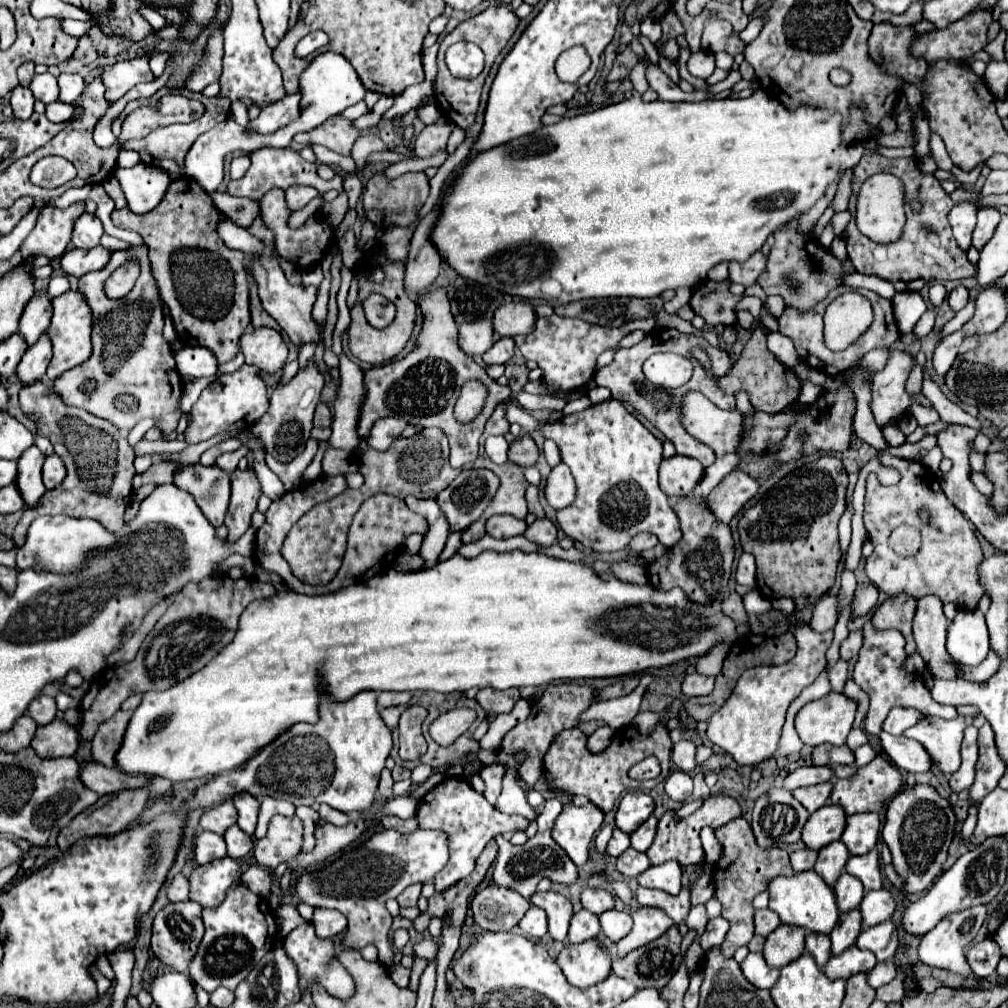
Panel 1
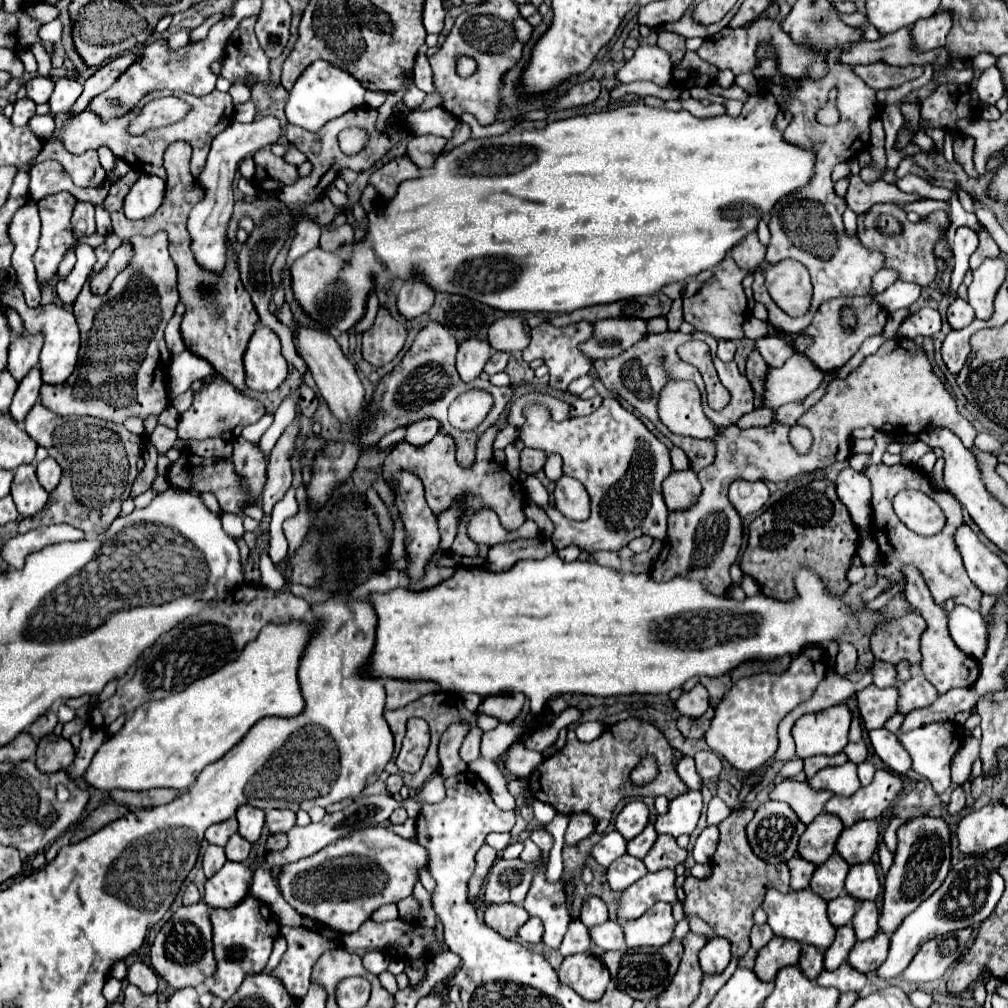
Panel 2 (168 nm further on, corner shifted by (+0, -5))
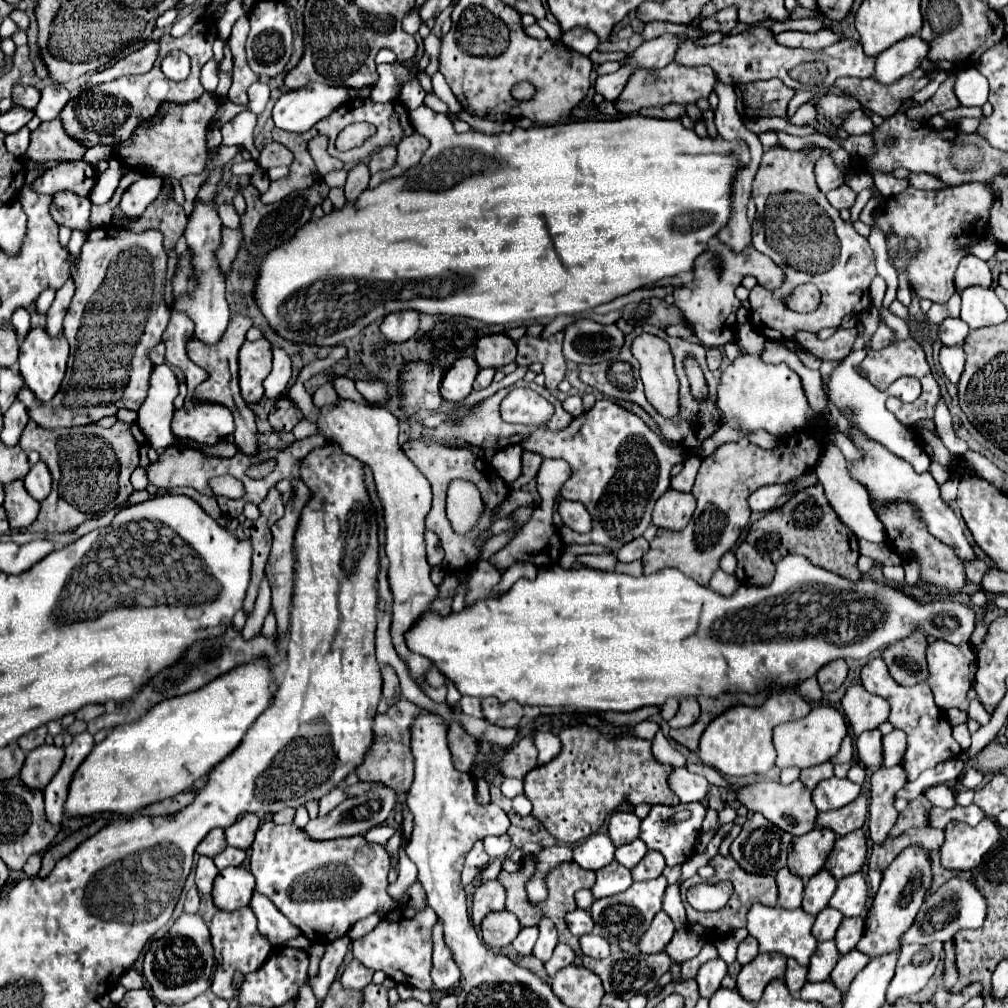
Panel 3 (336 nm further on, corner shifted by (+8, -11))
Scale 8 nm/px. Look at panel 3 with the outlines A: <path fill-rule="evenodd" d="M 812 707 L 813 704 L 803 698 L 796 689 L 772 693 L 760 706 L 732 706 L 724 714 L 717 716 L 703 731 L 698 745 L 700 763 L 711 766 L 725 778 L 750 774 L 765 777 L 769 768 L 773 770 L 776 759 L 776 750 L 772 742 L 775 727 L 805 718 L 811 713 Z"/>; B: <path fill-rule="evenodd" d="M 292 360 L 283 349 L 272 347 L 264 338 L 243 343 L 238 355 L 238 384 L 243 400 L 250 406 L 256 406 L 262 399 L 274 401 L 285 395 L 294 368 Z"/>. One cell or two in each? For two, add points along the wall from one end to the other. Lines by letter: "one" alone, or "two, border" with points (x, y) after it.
A: one
B: two, border (272, 347), (271, 369), (262, 381), (264, 398)

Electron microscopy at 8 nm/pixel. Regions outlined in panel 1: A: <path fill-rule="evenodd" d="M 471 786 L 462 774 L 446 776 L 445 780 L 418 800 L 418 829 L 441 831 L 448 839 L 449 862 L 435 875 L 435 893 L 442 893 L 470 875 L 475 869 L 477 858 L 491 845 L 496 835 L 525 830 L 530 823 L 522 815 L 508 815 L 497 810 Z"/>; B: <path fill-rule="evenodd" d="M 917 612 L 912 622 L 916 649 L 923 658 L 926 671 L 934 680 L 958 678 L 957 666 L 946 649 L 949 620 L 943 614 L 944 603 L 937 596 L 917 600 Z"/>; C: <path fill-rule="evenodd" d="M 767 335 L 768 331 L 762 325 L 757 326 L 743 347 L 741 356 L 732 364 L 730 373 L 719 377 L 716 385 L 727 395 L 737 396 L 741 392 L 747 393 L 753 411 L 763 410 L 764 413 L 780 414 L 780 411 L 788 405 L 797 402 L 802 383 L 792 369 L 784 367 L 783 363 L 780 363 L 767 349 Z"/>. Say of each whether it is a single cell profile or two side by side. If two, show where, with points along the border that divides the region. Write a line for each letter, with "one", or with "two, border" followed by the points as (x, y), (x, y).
A: one
B: one
C: one

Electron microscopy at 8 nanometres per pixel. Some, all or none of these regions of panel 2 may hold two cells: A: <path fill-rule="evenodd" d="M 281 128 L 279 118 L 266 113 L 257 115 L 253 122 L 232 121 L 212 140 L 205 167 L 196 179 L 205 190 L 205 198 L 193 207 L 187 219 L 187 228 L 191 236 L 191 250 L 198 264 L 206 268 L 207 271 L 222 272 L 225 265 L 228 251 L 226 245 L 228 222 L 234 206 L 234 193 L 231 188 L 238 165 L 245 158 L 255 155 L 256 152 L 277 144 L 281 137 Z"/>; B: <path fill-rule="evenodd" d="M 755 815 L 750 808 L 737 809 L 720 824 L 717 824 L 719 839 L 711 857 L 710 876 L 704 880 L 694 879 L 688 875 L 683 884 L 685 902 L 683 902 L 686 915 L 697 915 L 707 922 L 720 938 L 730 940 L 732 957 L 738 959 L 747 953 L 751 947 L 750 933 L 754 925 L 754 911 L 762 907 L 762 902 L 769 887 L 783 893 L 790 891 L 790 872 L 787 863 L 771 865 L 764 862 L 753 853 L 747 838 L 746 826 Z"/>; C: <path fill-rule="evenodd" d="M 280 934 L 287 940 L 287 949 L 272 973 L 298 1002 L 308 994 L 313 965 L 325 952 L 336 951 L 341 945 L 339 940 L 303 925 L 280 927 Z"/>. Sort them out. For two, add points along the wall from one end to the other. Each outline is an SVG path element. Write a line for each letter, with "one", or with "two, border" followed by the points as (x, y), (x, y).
A: one
B: one
C: one

